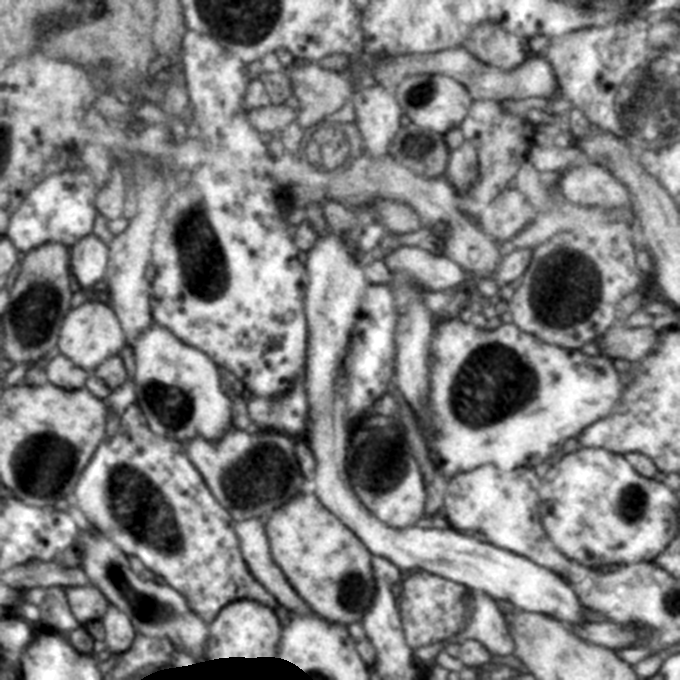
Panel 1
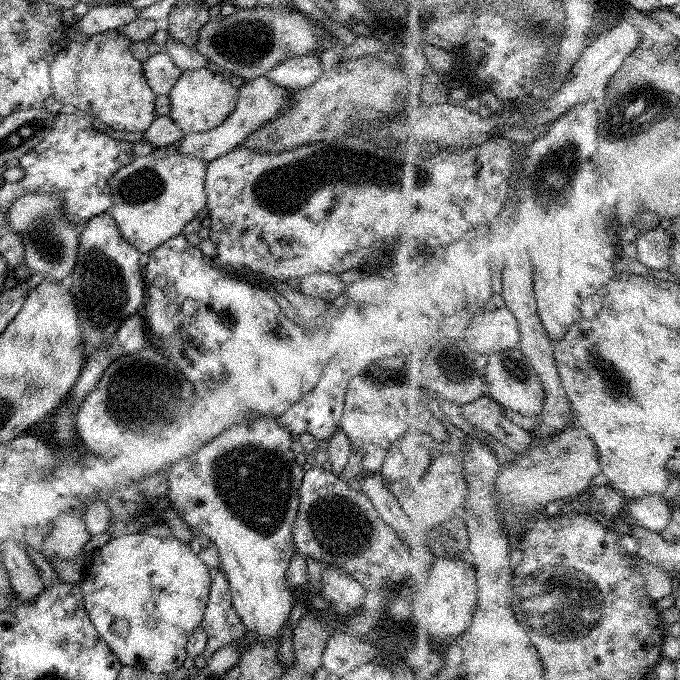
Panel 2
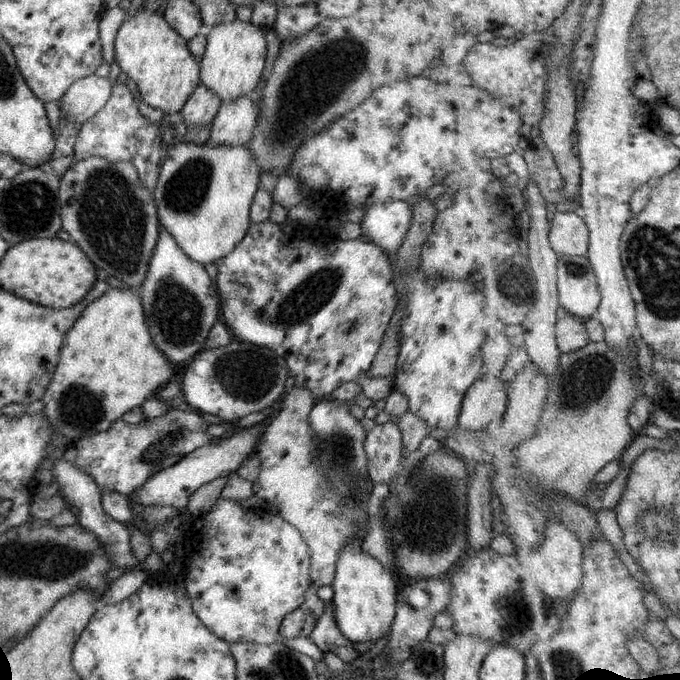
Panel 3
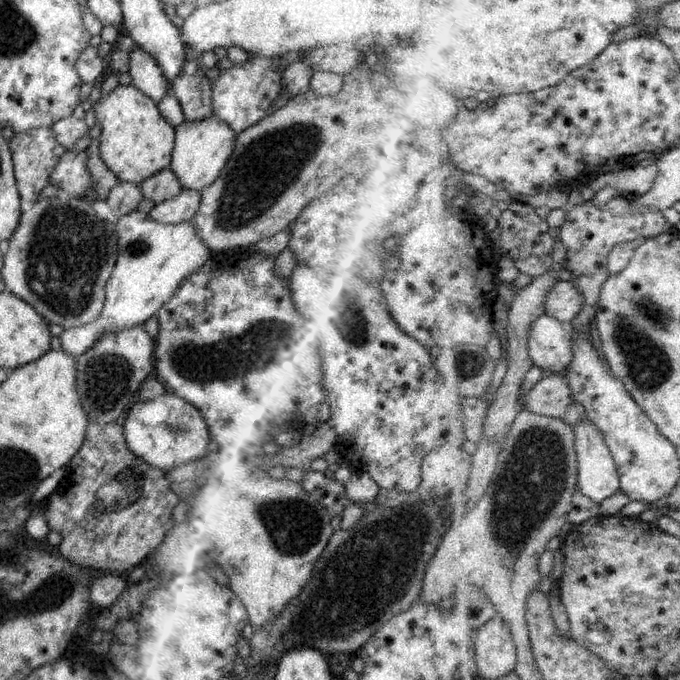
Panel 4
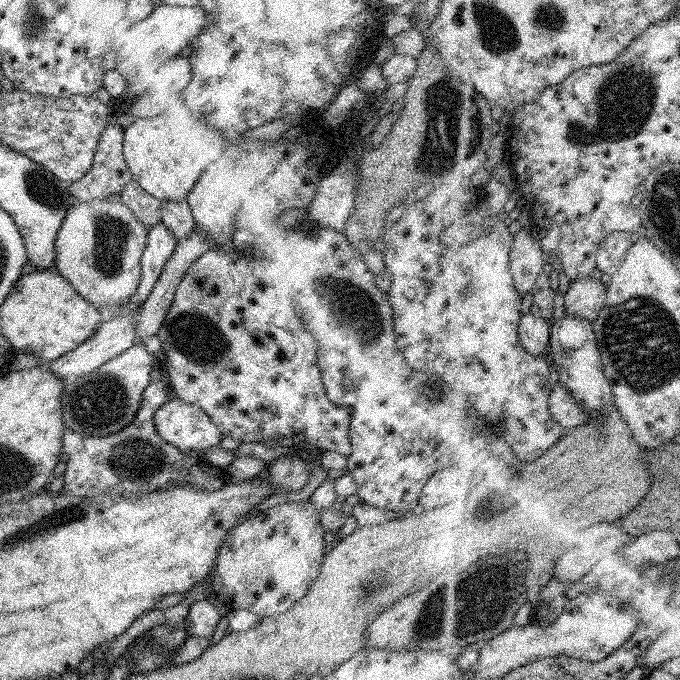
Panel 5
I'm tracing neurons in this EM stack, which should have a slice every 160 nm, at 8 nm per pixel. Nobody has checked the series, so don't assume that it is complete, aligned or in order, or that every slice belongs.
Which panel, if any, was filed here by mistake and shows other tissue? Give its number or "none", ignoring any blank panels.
none

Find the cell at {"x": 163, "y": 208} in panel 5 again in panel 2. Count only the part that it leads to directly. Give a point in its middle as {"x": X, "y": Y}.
{"x": 161, "y": 132}

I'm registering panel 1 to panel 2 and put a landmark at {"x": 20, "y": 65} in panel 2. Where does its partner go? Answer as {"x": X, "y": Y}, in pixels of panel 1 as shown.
{"x": 14, "y": 512}

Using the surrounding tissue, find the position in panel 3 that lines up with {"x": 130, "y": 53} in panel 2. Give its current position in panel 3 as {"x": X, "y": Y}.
{"x": 163, "y": 5}

